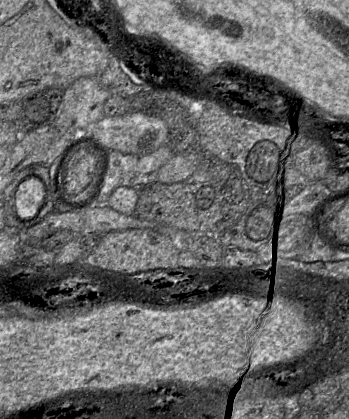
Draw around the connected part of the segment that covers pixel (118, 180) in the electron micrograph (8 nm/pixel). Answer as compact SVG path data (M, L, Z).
M169 145L149 154L129 154L110 150L108 169L98 204L106 204L118 187L141 188L157 181L158 171L172 156Z

